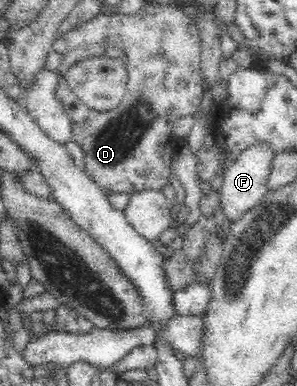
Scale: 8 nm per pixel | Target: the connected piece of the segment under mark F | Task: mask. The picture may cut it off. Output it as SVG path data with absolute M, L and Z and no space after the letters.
M268 141L253 143L253 145L243 149L242 153L237 155L223 171L220 207L231 223L241 219L241 216L257 205L270 190L267 185L268 175L271 173L272 161L276 153L277 151Z

